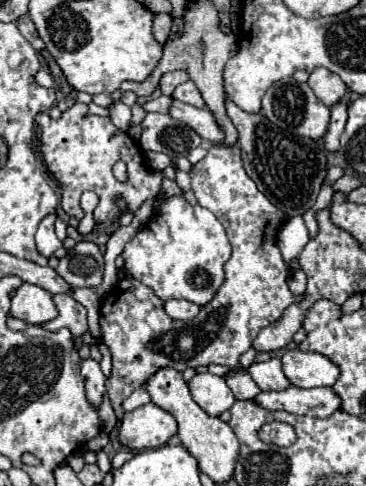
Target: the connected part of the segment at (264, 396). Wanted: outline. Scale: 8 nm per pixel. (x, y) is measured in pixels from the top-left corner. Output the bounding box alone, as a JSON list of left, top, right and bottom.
[256,385,342,419]

